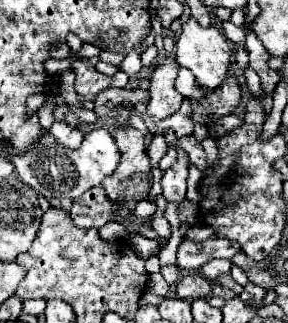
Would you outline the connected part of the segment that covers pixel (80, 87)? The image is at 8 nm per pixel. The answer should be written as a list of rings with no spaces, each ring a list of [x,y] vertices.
[[[77,59],[73,63],[73,71],[75,71],[75,91],[79,95],[85,95],[87,99],[95,99],[95,95],[107,87],[125,87],[129,77],[127,75],[115,75],[115,77],[107,77],[101,75],[97,69],[89,67],[93,63],[89,63],[87,59]]]

